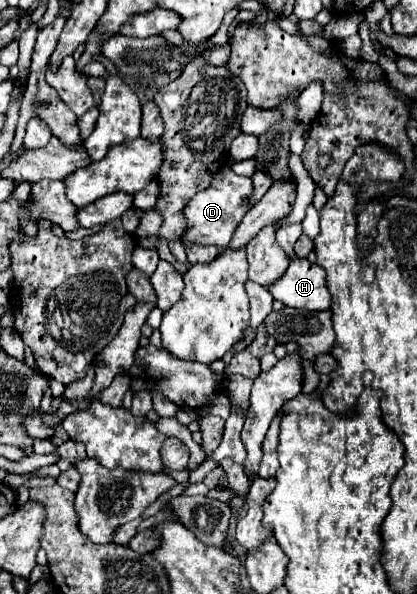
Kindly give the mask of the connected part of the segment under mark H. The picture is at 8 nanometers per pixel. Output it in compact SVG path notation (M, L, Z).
M305 258L291 262L287 274L283 274L269 292L275 300L299 310L329 310L331 306L331 292L327 290L323 268Z

